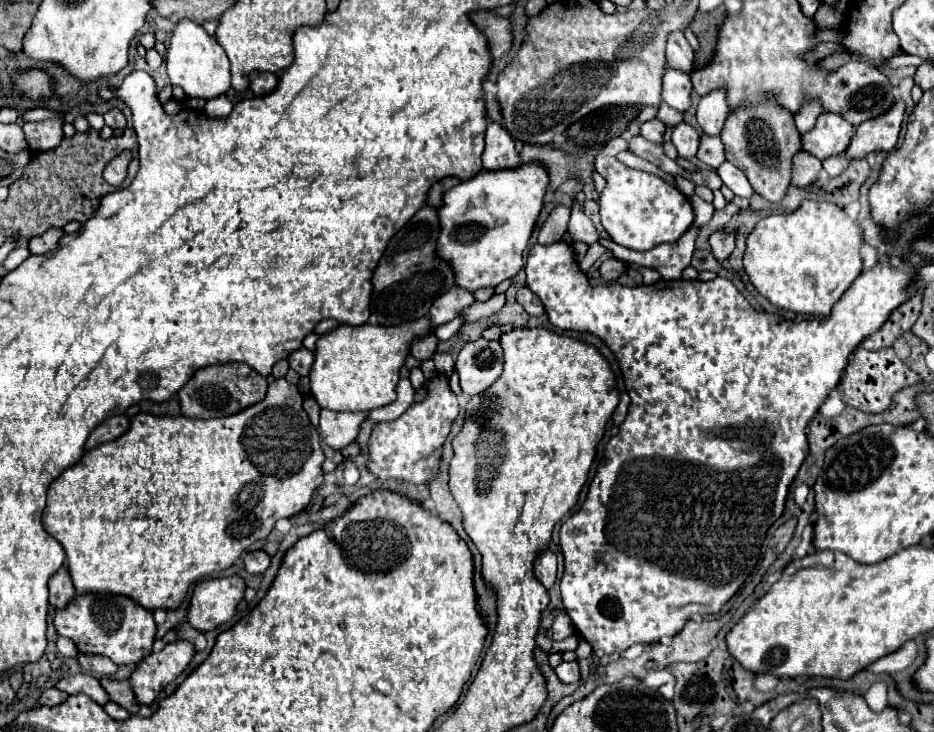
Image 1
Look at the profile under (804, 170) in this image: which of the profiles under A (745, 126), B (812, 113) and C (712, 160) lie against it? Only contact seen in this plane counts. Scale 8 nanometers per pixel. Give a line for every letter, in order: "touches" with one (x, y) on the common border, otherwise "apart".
A: touches (791, 166)
B: apart
C: apart

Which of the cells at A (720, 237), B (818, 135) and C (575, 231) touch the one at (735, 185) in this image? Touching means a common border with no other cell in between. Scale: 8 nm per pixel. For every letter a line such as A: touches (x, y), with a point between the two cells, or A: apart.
A: apart
B: apart
C: apart

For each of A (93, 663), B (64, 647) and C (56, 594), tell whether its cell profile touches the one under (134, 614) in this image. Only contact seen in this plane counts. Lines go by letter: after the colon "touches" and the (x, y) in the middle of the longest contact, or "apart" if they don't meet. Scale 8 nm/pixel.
A: touches (101, 654)
B: touches (72, 640)
C: touches (67, 604)

